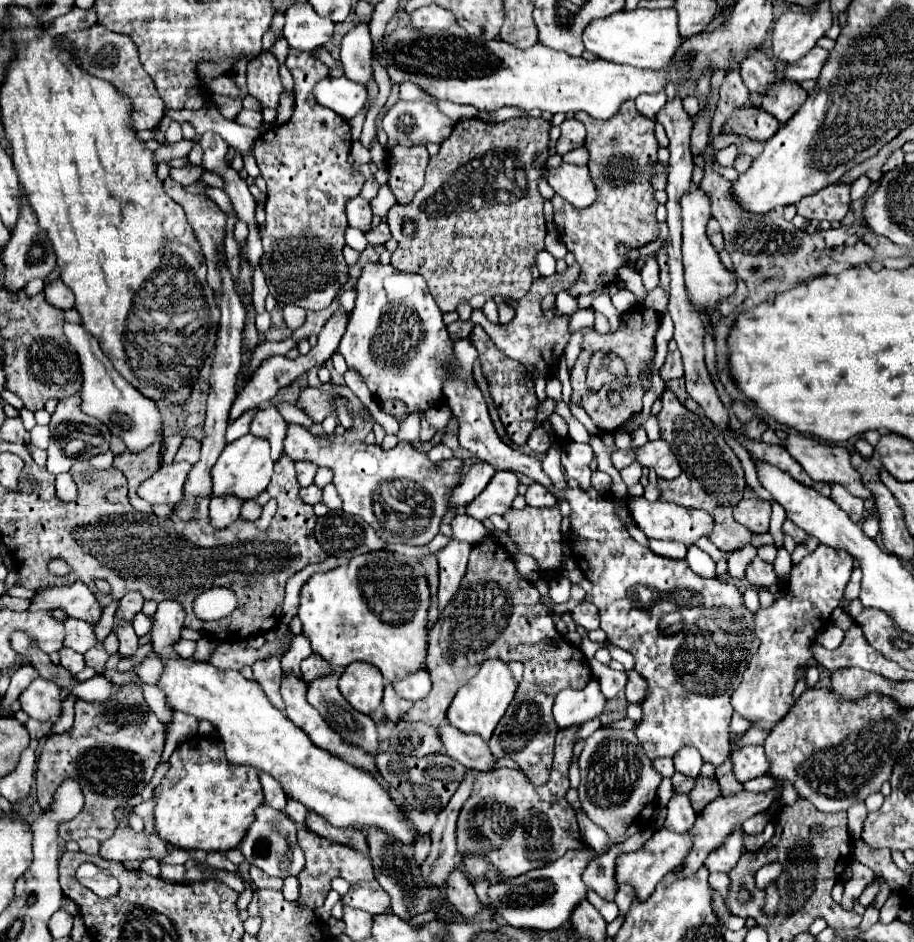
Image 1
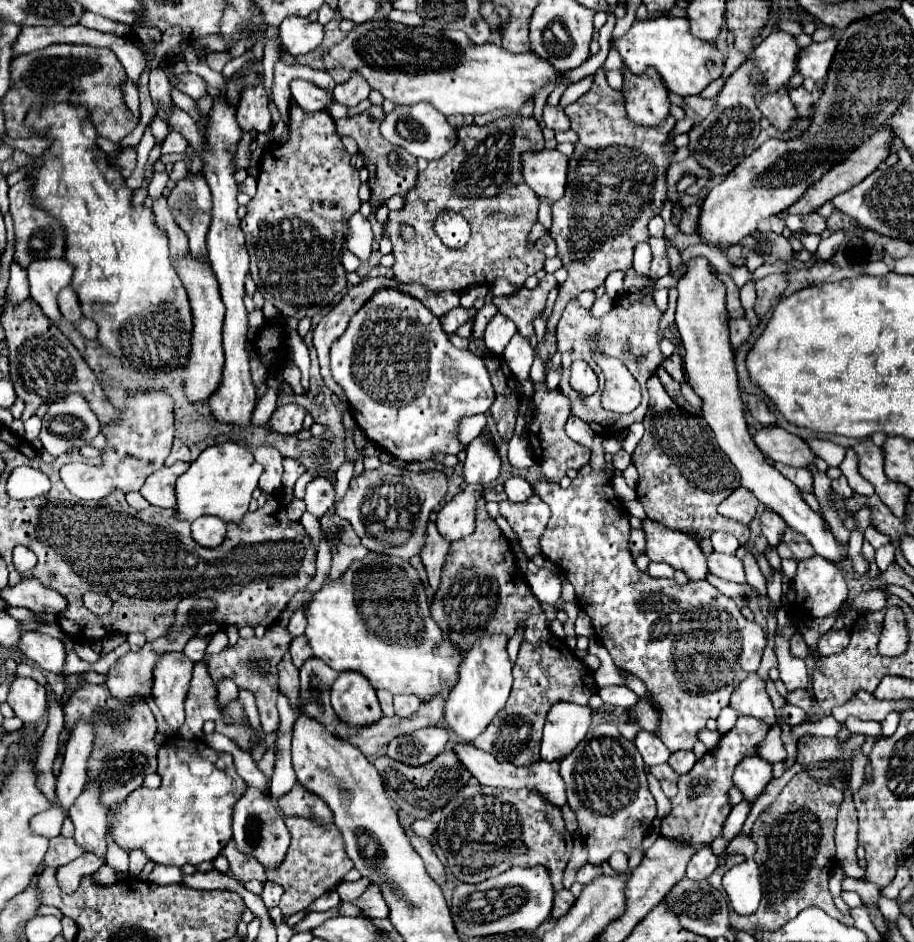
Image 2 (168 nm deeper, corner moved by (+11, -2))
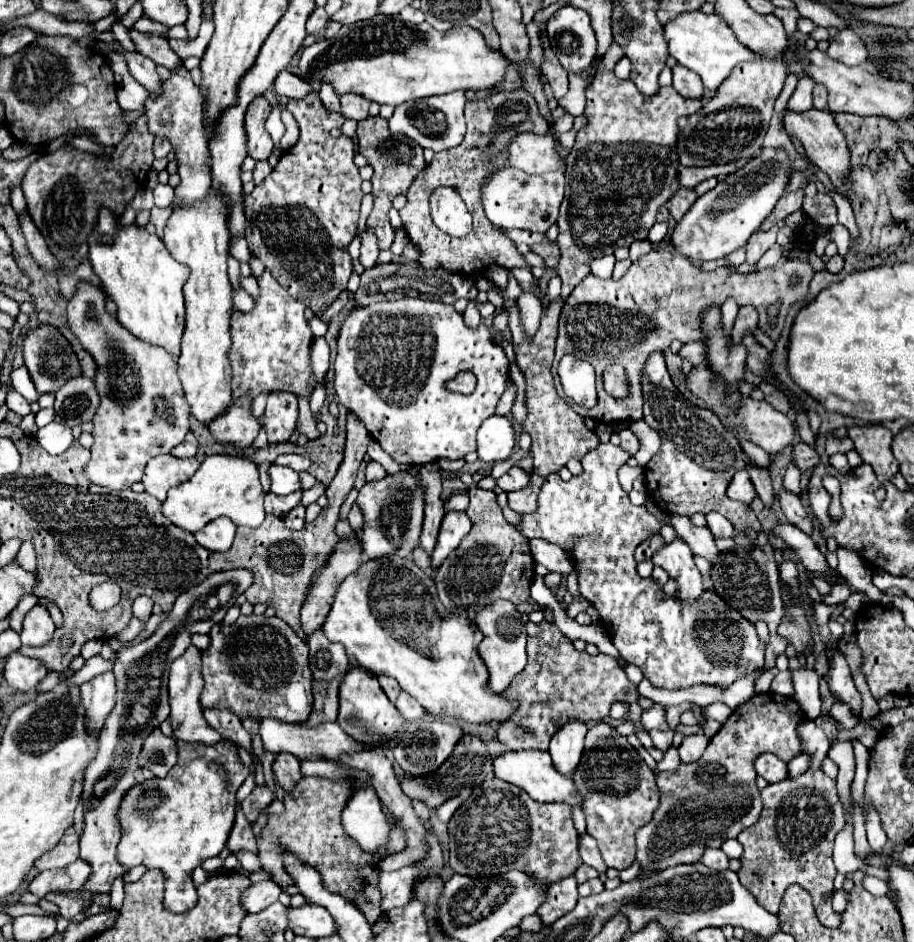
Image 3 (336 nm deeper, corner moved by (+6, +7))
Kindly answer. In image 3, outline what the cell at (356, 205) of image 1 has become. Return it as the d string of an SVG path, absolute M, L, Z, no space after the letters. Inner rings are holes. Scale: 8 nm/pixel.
M363 227L359 231L359 239L361 239L361 257L359 257L359 261L365 267L373 267L377 263L377 253L379 253L377 235L373 231L369 231L369 227Z

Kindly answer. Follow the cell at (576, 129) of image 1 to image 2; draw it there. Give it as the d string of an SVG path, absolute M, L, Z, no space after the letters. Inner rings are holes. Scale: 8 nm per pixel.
M544 104L544 122L552 130L568 130L570 128L570 120L564 114L564 108L560 104L556 104L556 106Z

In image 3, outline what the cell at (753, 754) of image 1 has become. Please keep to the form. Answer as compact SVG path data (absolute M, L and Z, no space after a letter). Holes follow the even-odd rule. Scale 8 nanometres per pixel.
M763 753L755 759L755 771L767 783L777 783L787 777L787 763L773 753Z

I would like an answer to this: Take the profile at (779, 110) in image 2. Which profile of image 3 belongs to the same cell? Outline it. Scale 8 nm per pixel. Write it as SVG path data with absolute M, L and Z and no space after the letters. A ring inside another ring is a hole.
M809 109L803 113L793 113L793 111L785 111L783 117L785 123L785 131L793 137L799 139L805 147L807 157L823 171L831 177L833 183L841 183L845 173L849 171L849 151L847 151L847 143L845 137L841 135L841 131L837 129L833 117L829 111L819 111L819 109Z

